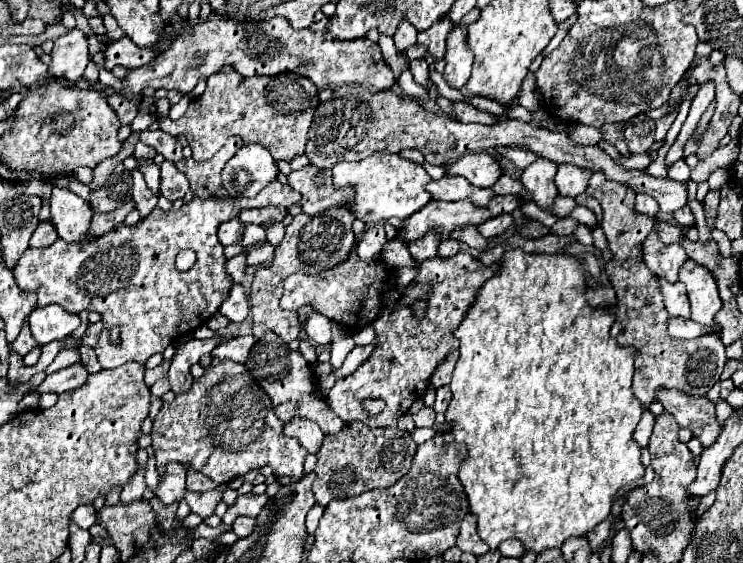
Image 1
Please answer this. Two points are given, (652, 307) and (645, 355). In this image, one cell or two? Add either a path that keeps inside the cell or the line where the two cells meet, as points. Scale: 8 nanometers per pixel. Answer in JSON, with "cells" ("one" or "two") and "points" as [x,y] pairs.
{"cells":"one","points":[[650,331]]}

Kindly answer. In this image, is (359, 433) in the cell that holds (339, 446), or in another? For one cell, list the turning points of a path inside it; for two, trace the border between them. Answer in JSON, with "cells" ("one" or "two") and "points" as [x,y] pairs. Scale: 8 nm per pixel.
{"cells":"one","points":[[346,435]]}

